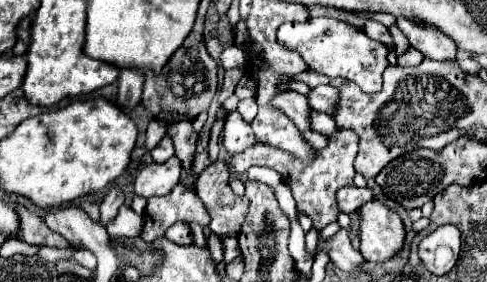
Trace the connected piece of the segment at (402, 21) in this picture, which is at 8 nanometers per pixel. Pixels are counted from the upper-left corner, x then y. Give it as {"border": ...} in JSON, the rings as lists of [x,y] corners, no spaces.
{"border":[[[401,16],[397,18],[397,26],[407,36],[409,44],[413,48],[417,48],[419,52],[423,52],[425,56],[429,56],[433,60],[443,60],[443,62],[445,60],[455,62],[457,46],[443,32],[437,32],[435,28],[421,24],[413,18],[401,18]]]}

